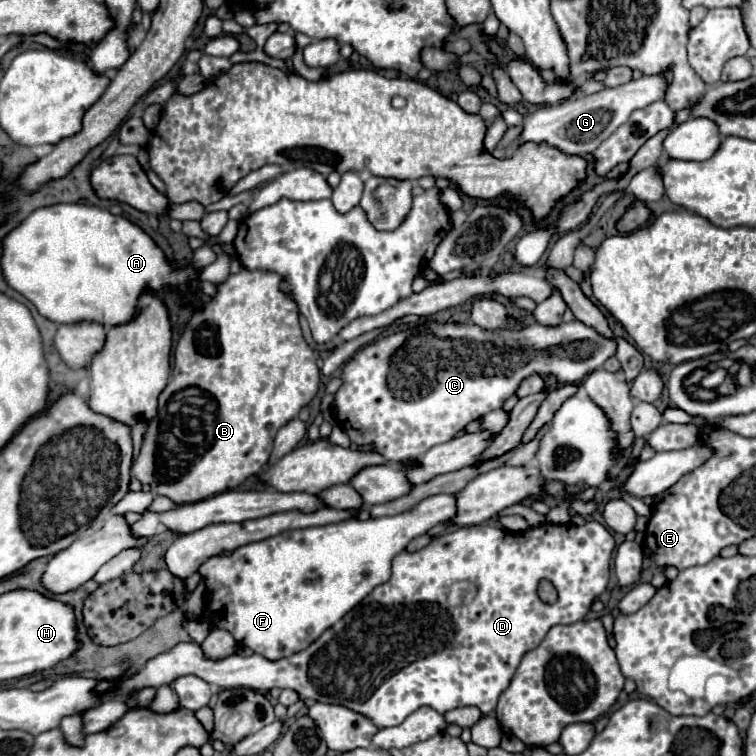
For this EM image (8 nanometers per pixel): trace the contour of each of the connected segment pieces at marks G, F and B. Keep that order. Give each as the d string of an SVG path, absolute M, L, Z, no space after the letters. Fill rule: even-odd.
M652 75L652 77L640 77L636 81L624 83L620 87L606 87L594 95L586 95L574 101L566 103L556 103L556 105L546 105L530 113L524 121L524 133L516 141L516 145L522 145L526 141L546 141L554 147L558 147L564 153L574 153L574 155L586 155L598 149L598 145L610 137L624 121L628 121L630 113L636 109L642 109L650 105L652 101L664 99L666 93L666 79L664 75Z
M440 493L422 499L412 509L398 515L366 521L346 519L332 525L284 531L276 537L244 545L230 555L210 557L200 567L200 575L206 579L208 589L214 591L214 599L208 607L212 623L220 629L230 631L238 645L246 645L254 653L270 661L278 661L282 657L290 657L298 651L304 651L326 629L330 629L350 609L354 609L368 593L372 593L374 587L390 579L392 559L402 553L414 537L428 533L438 523L454 519L454 515L456 495Z
M248 269L232 273L222 285L218 285L218 293L216 293L214 301L206 303L200 311L192 313L192 317L190 317L190 321L188 321L188 325L186 325L186 329L184 329L184 333L182 333L182 337L176 345L176 361L174 361L172 377L170 377L166 389L162 391L162 395L158 399L158 403L160 403L158 415L148 423L140 455L138 455L138 459L132 467L132 475L142 485L150 485L150 489L154 493L164 495L164 497L172 499L178 505L198 503L198 501L204 501L212 495L236 489L248 477L258 475L264 469L264 465L268 463L268 457L270 457L270 451L272 451L274 437L276 437L278 429L298 417L300 409L306 407L314 399L314 395L318 393L318 385L320 385L318 359L316 359L314 351L308 347L308 343L302 337L296 303L292 301L292 297L288 297L288 293L280 293L280 277L276 277L276 273L260 273L260 271L252 273Z

